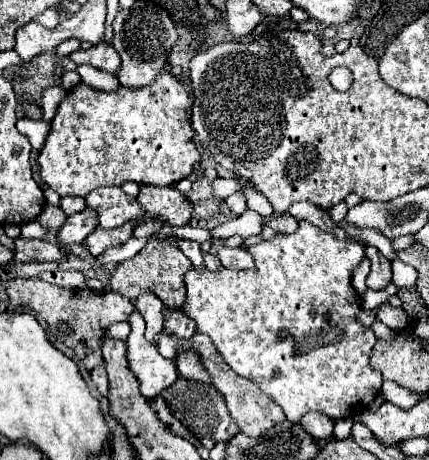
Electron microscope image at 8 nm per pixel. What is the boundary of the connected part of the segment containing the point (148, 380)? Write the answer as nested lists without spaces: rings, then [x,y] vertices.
[[[139,311],[131,313],[129,323],[131,323],[131,333],[129,333],[127,341],[125,341],[125,345],[127,345],[127,363],[129,363],[131,373],[139,379],[139,391],[141,391],[141,395],[145,399],[153,399],[153,397],[157,397],[163,389],[167,389],[177,379],[177,367],[175,367],[175,361],[165,359],[165,357],[159,355],[155,343],[149,343],[143,337],[143,333],[145,333],[145,321],[143,321],[143,317],[141,317]]]

